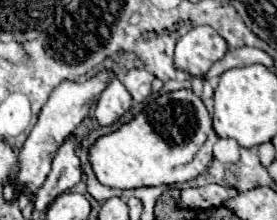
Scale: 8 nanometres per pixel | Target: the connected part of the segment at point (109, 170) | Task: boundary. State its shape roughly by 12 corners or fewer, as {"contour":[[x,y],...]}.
{"contour":[[192,89],[98,137],[106,187],[196,179],[218,135]]}

